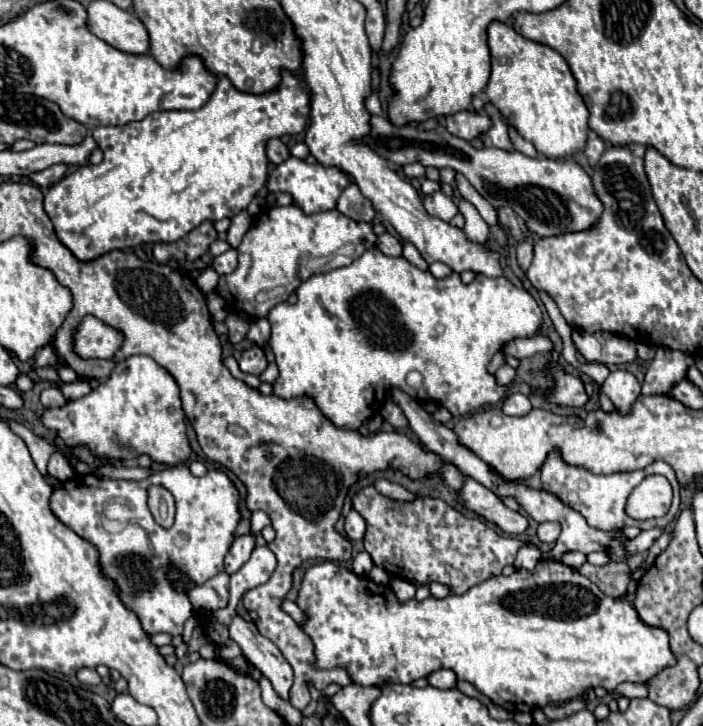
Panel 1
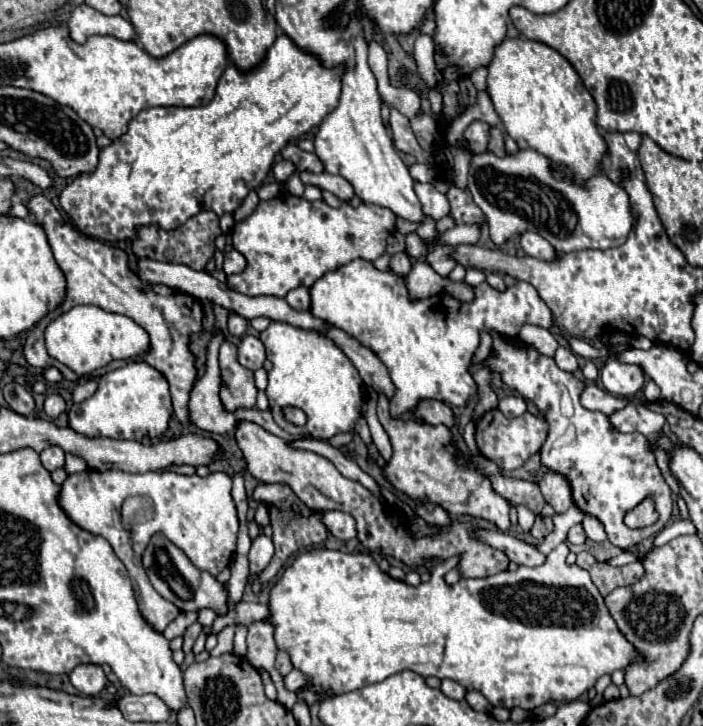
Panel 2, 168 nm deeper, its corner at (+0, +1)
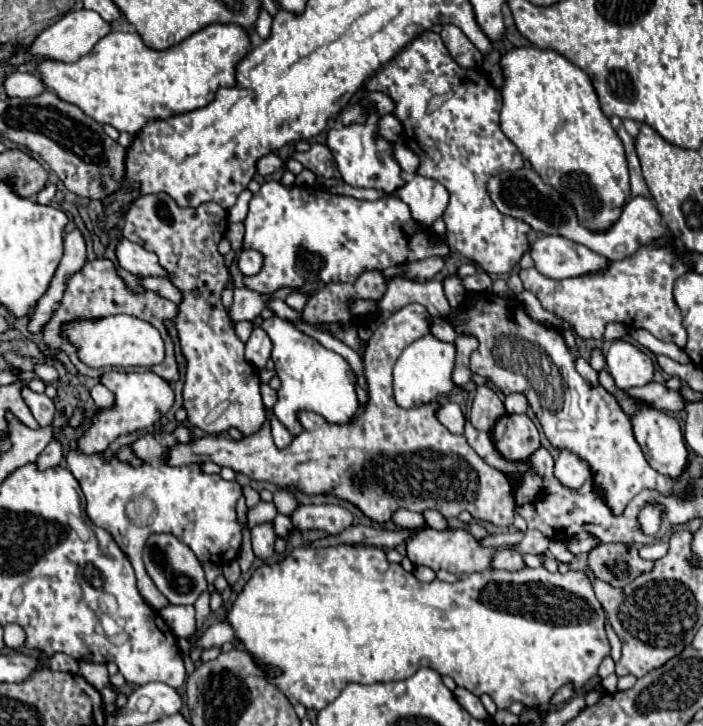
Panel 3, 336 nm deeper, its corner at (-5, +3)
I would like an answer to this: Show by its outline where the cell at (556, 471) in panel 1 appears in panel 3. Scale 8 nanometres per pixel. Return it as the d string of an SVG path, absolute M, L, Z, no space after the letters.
M476 293L472 305L464 307L462 319L464 319L464 323L458 325L456 331L474 335L480 341L480 347L470 357L472 373L488 377L506 395L514 393L514 391L524 393L530 407L534 409L534 413L538 417L548 441L552 443L552 447L566 449L588 463L592 481L594 481L596 489L600 489L600 493L604 493L604 501L614 515L622 515L628 501L644 489L656 489L658 493L672 493L674 481L666 475L656 473L648 465L640 445L634 439L632 423L628 421L628 415L620 409L616 397L610 391L606 391L602 385L590 385L580 373L576 373L574 359L576 359L578 351L566 347L562 333L558 329L550 329L550 327L544 327L544 325L532 321L526 315L526 311L518 299L514 299L514 297L504 299L494 293L488 293L488 295Z

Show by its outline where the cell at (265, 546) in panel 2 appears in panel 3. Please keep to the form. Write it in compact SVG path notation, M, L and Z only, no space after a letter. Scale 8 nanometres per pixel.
M264 523L252 529L252 549L258 559L270 559L274 555L274 539L276 533L272 523Z

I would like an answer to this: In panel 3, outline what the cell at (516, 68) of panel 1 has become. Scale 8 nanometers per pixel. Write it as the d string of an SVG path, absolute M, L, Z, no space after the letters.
M518 47L500 59L504 83L500 127L538 175L574 203L578 219L592 231L606 231L630 197L624 147L602 113L590 77L552 49Z

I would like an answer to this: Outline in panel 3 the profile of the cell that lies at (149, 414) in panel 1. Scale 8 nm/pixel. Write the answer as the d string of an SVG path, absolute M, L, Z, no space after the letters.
M110 371L110 373L102 375L100 381L102 381L102 385L108 385L108 389L116 395L116 399L114 399L112 407L100 409L100 411L96 411L92 415L88 429L78 439L76 449L80 449L80 453L88 453L88 455L100 453L110 443L114 443L118 437L152 427L174 405L172 387L152 371L142 371L142 373L138 373L138 371L130 371L130 373L126 373L126 371Z

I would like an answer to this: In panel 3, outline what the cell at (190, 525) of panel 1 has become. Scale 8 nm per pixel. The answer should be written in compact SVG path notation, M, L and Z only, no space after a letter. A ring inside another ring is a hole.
M178 427L172 435L166 433L146 433L136 443L132 443L134 453L140 459L146 459L146 463L138 469L120 463L116 457L110 463L104 463L102 453L96 455L80 455L78 451L70 451L66 455L66 463L70 473L76 477L76 481L82 487L82 493L86 497L86 515L88 519L106 529L116 543L120 543L120 549L128 555L136 579L138 579L138 591L152 605L152 609L160 611L168 607L168 599L160 597L156 593L156 586L152 579L146 575L143 562L143 550L152 533L174 533L184 541L200 563L216 563L224 565L236 559L242 543L242 527L236 519L236 501L242 495L242 487L236 481L224 481L220 475L206 475L200 471L200 465L184 465L184 467L168 467L162 461L162 453L172 447L176 441L190 441L192 433L186 427ZM136 495L148 495L156 503L156 519L154 523L146 527L130 525L126 517L126 501L130 501Z

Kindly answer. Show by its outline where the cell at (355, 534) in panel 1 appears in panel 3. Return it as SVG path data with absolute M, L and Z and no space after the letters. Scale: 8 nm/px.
M322 503L322 505L300 505L294 515L292 523L296 529L306 531L306 529L320 529L330 535L342 533L352 525L352 513L340 505L332 503Z

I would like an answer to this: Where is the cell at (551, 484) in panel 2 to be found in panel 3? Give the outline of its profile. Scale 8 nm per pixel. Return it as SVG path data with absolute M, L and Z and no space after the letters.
M562 451L554 463L554 477L568 489L580 489L590 479L588 463L570 451Z

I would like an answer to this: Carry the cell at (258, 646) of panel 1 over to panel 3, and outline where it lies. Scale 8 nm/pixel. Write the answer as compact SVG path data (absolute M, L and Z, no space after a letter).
M156 533L148 539L144 547L144 565L160 593L172 603L172 605L194 605L196 599L208 589L208 581L204 577L204 569L192 549L184 545L178 537L168 533Z

